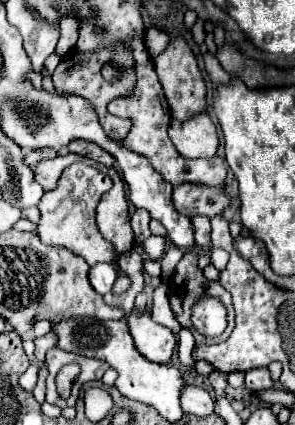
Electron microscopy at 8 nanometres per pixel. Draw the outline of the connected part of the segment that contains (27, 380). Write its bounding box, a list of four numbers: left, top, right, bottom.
[20,366,40,392]

